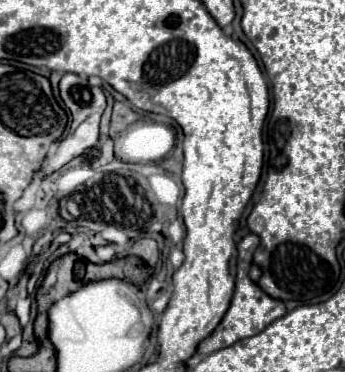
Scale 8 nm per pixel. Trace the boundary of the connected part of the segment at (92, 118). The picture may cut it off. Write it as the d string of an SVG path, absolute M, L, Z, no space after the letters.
M65 73L61 83L59 83L59 93L61 93L61 99L63 99L65 107L71 111L71 125L69 125L67 137L57 141L57 149L47 157L47 163L37 173L39 177L47 177L47 175L55 173L65 163L69 163L71 159L79 157L85 149L93 147L97 143L97 139L99 139L99 119L101 119L101 113L105 109L105 95L103 95L103 91L99 87L91 87L87 83L87 75Z

